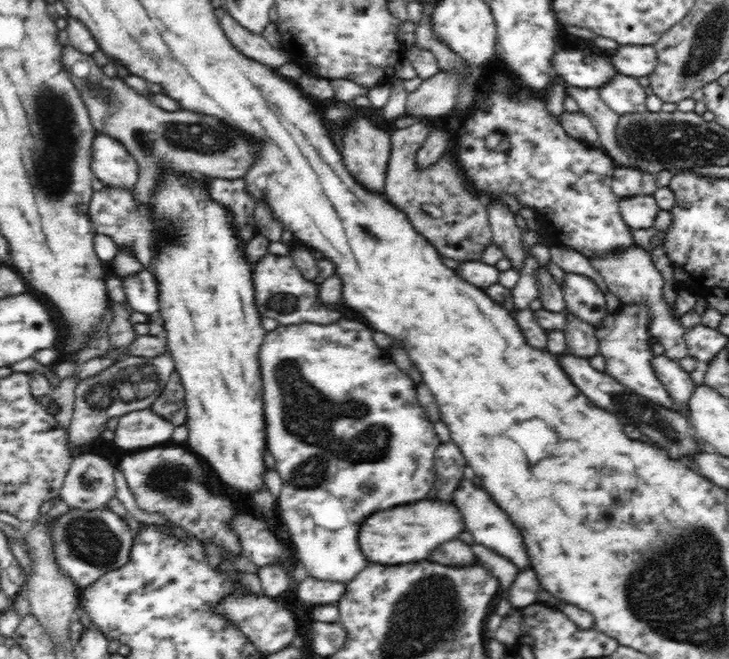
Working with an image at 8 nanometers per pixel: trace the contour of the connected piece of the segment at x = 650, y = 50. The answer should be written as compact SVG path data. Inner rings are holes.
M620 45L613 51L602 51L620 74L638 78L654 72L657 65L657 52L653 45Z

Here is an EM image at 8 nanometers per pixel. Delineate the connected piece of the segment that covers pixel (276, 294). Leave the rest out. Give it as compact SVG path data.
M268 253L260 257L253 264L252 283L254 283L254 303L260 311L260 315L274 318L279 325L316 322L326 326L330 322L344 319L342 310L335 310L318 299L318 286L314 284L314 281L302 276L289 255L277 256Z

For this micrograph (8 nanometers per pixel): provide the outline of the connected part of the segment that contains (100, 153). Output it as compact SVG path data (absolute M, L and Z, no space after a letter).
M97 133L92 142L92 170L106 187L133 190L138 165L125 146L115 138Z

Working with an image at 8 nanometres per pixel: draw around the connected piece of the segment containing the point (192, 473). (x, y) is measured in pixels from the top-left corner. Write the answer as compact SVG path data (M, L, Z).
M171 443L127 452L117 468L123 472L140 510L164 514L172 526L182 528L196 540L210 540L218 548L219 566L222 563L221 550L227 550L235 557L240 554L242 550L240 539L236 531L230 527L230 520L239 512L238 507L230 498L208 490L206 472L196 454L189 448L184 449Z

